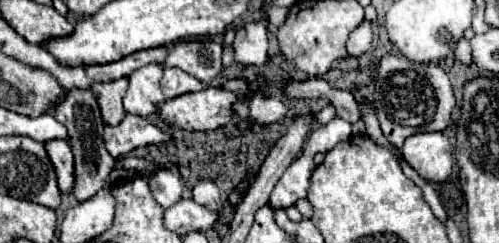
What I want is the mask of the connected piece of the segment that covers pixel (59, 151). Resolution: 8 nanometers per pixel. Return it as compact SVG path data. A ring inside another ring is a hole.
M45 141L45 149L49 159L53 161L59 189L63 193L71 193L73 189L73 153L67 141Z

